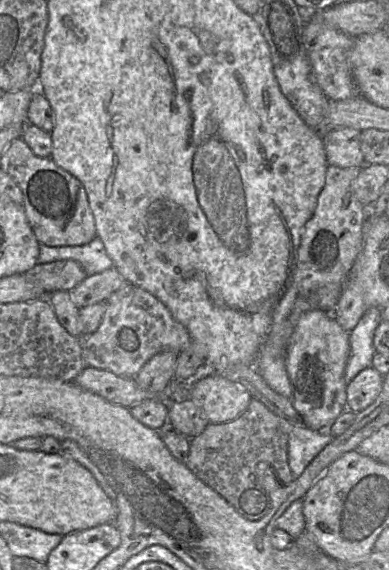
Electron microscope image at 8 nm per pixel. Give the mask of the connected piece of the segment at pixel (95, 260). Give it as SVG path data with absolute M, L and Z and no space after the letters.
M97 236L89 243L80 246L49 247L42 243L39 244L38 264L61 260L76 261L87 276L114 267L112 259L106 253L102 240Z

